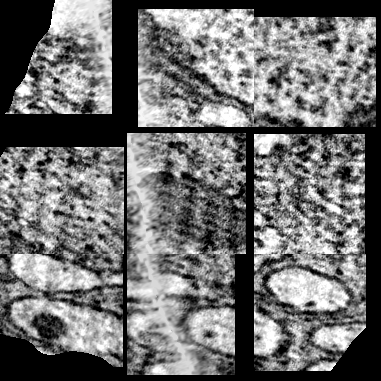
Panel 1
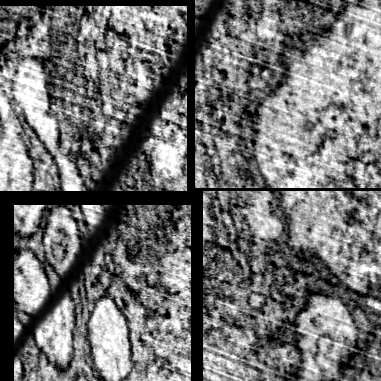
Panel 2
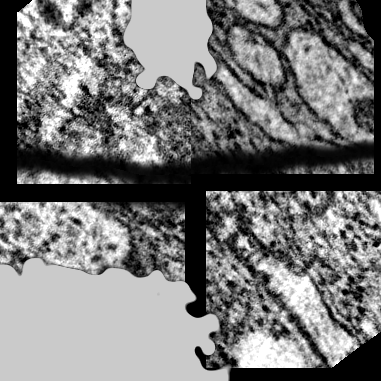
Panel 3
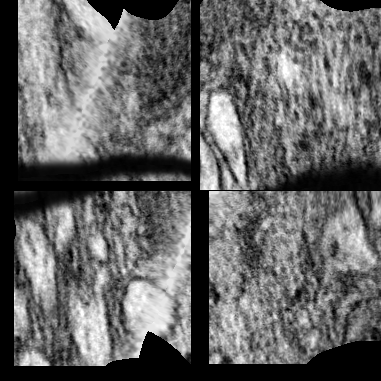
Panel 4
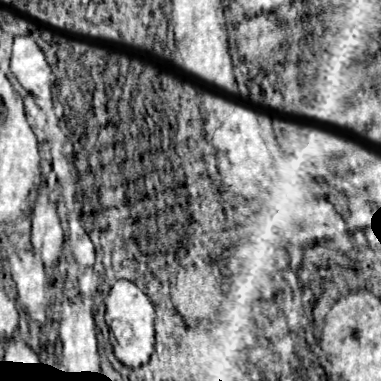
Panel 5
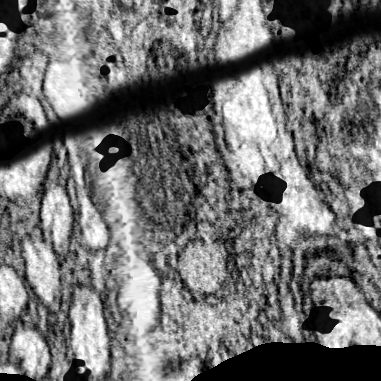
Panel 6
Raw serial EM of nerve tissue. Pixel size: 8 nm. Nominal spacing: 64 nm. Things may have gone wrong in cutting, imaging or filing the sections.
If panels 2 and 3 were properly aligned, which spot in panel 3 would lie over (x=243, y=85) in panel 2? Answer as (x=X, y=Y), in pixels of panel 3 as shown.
(x=176, y=272)

